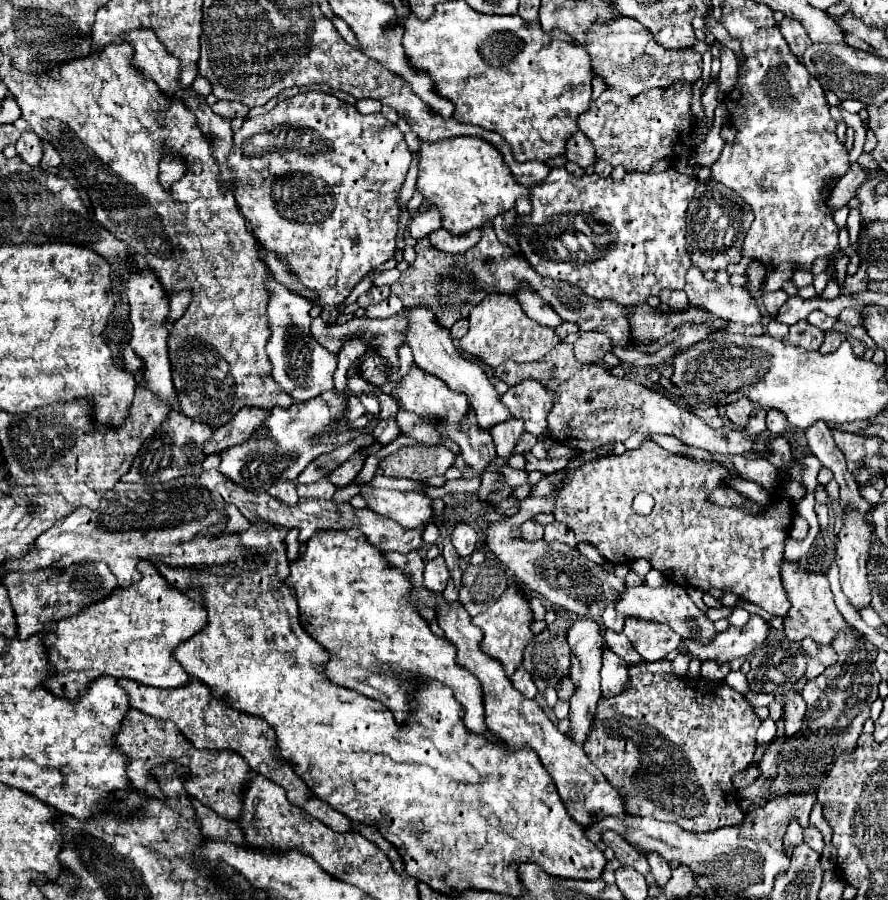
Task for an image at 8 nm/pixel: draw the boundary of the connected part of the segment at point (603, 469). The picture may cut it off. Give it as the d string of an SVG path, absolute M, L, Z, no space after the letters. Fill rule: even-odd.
M643 441L639 449L625 451L623 455L605 455L593 461L583 463L581 467L567 473L565 481L557 489L557 505L555 505L555 521L565 523L577 541L587 541L599 549L599 553L611 563L631 563L631 559L645 557L651 561L653 569L661 571L663 577L671 583L685 585L685 587L699 587L707 591L709 587L729 589L737 597L759 605L761 609L769 611L771 615L785 617L789 611L789 597L781 585L781 563L785 541L791 531L793 523L793 501L783 495L781 487L785 481L779 483L777 491L771 495L771 503L767 505L761 515L751 515L747 507L719 507L709 503L709 493L717 487L725 487L725 479L741 477L735 475L727 465L719 461L699 461L685 455L675 455L665 451L653 441ZM637 493L651 493L655 499L655 507L649 517L635 515L631 509L633 495Z

